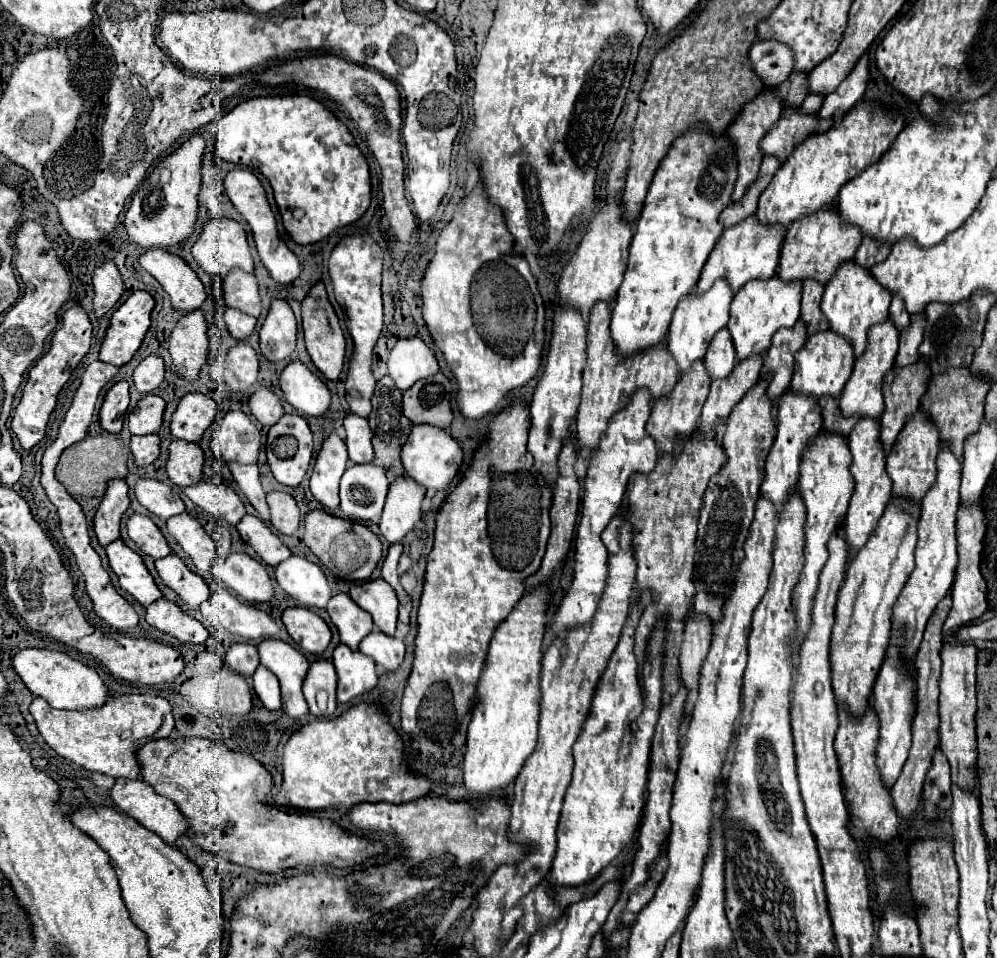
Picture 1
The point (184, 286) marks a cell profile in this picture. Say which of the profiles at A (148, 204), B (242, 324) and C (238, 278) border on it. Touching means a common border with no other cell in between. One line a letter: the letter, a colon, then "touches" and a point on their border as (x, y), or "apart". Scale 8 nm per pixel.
A: touches (153, 248)
B: apart
C: apart

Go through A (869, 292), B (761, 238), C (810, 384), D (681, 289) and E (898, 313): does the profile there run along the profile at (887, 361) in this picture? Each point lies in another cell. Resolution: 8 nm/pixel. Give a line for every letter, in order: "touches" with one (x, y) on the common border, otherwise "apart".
A: touches (868, 333)
B: apart
C: touches (848, 378)
D: apart
E: touches (894, 325)

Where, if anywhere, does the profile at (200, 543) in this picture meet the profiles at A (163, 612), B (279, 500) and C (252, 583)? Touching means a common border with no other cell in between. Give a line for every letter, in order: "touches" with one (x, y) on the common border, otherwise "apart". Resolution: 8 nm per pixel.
A: apart
B: apart
C: touches (215, 563)

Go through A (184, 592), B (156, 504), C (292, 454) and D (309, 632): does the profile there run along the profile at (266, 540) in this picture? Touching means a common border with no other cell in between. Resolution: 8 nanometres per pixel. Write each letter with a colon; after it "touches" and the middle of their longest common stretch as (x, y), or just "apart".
A: apart
B: apart
C: apart
D: apart

